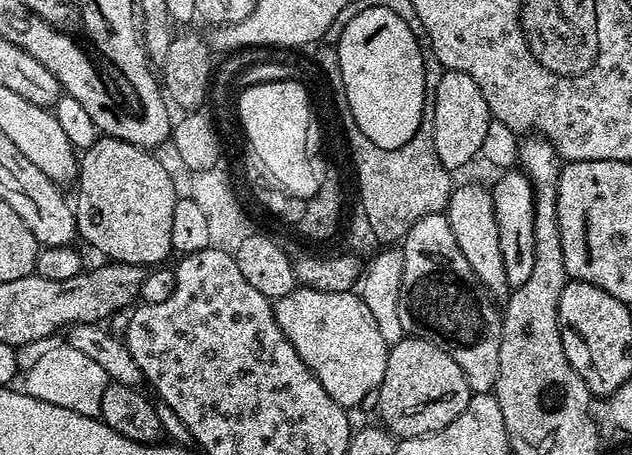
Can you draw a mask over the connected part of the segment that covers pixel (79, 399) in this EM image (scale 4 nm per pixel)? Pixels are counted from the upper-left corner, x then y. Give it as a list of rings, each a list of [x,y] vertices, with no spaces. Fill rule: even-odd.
[[[64,343],[61,347],[46,352],[31,369],[24,372],[25,385],[23,391],[41,402],[61,407],[66,413],[98,417],[101,409],[101,400],[111,380],[106,371],[89,355],[72,345]]]

